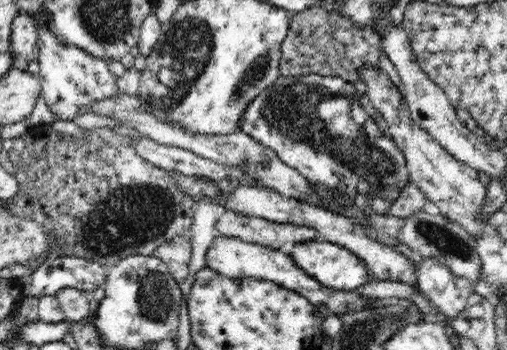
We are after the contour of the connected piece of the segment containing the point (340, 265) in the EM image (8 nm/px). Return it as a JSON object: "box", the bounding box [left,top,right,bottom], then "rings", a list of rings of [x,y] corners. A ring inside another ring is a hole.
{"box":[291,239,369,291],"rings":[[[313,239],[302,243],[297,243],[291,255],[293,261],[305,270],[311,277],[317,278],[323,285],[332,289],[355,291],[360,290],[369,282],[369,269],[359,255],[351,252],[344,246],[325,241]]]}

